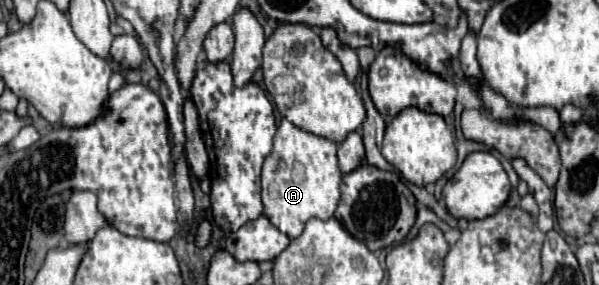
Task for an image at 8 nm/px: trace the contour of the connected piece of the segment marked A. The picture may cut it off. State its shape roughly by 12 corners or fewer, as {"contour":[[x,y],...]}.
{"contour":[[282,119],[262,203],[290,239],[340,201],[336,143]]}

